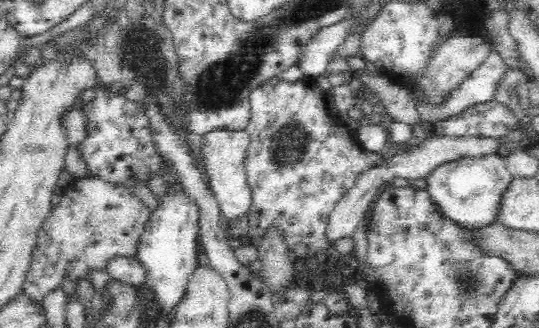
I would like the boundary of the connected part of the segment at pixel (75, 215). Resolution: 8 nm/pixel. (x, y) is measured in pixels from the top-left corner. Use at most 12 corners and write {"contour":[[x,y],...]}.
{"contour":[[75,180],[37,233],[24,293],[136,257],[150,213],[121,184]]}

